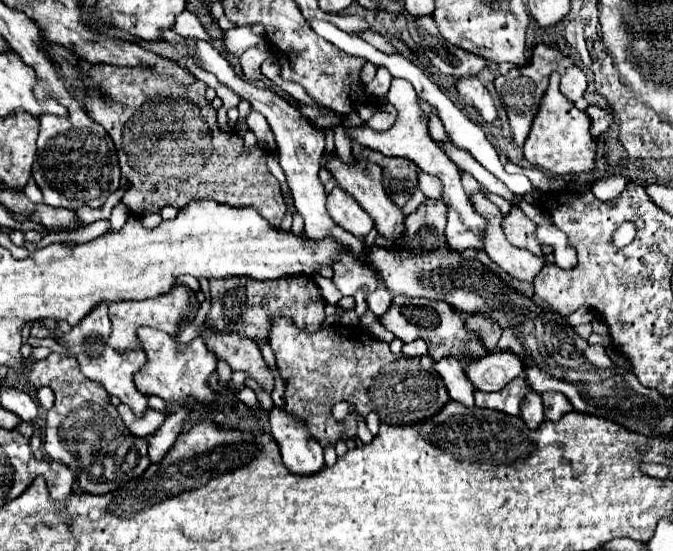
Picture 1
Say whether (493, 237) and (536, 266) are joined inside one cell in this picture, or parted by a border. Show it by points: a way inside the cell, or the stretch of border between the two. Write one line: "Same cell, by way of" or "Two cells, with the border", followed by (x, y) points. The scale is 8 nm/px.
Same cell, by way of (515, 254)

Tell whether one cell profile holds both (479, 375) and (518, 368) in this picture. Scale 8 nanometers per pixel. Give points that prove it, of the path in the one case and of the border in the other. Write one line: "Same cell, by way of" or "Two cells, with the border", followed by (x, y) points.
Same cell, by way of (479, 374), (491, 362)

